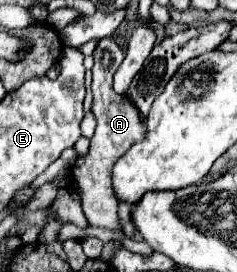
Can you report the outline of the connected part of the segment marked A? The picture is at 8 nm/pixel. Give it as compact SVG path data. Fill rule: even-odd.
M99 39L97 47L93 51L93 83L91 83L91 93L93 93L93 115L97 121L95 133L91 137L91 149L85 157L77 159L73 165L73 179L75 187L81 195L81 205L83 211L89 219L91 227L103 227L103 229L115 229L123 231L119 217L117 217L117 197L113 193L111 185L111 171L115 161L133 145L145 139L145 119L141 117L137 105L127 97L127 95L117 95L113 91L113 73L123 61L123 51L121 47L111 39Z

